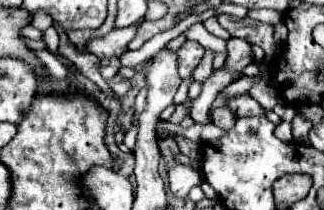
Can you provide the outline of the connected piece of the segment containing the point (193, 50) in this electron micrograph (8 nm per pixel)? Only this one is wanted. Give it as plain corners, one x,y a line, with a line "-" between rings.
184,41
184,43
176,49
176,53
178,53
178,73
180,73
180,77
184,79
184,77
188,77
188,75
196,69
196,65
200,63
200,59
202,59
202,55
204,55
204,47
200,47
196,41

